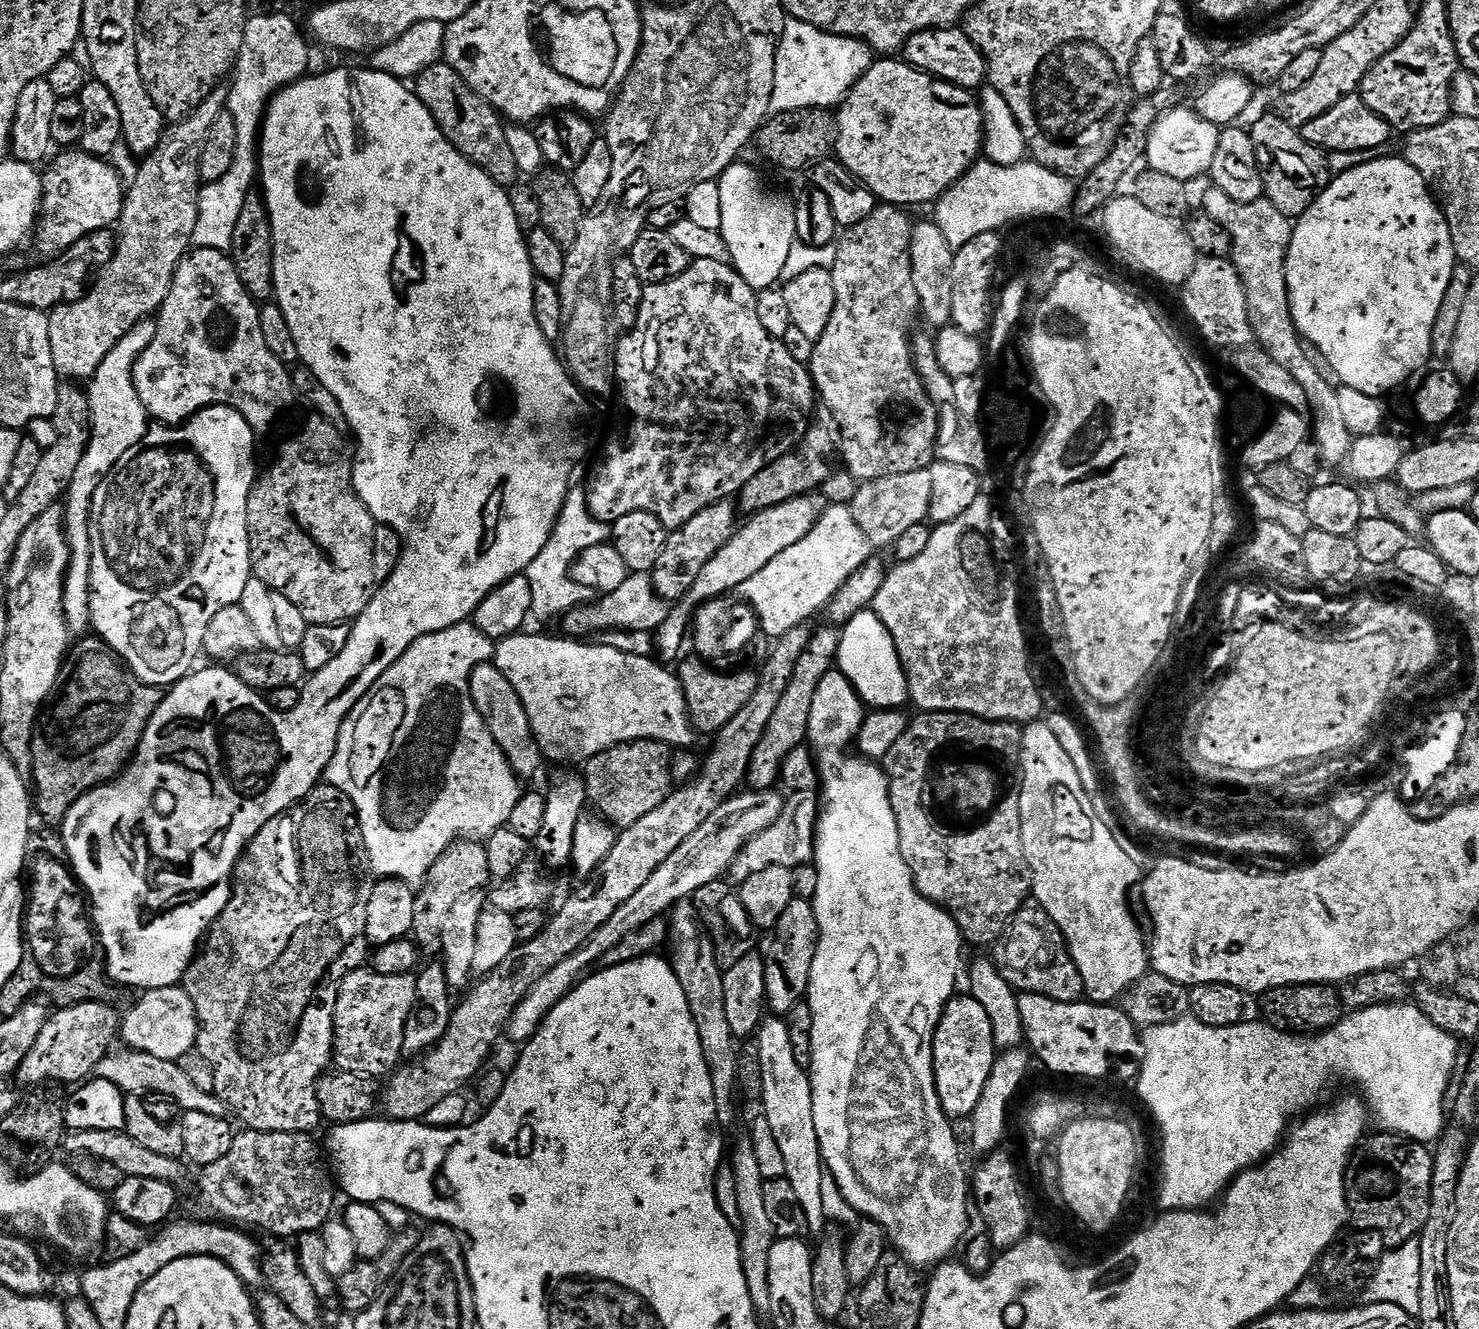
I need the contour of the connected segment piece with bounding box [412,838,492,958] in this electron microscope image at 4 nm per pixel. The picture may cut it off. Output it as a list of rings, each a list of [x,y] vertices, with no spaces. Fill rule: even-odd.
[[[463,838],[455,840],[438,858],[438,862],[430,866],[428,877],[416,893],[412,927],[416,946],[425,957],[436,958],[441,955],[444,947],[444,927],[446,918],[450,918],[450,910],[454,910],[454,906],[458,906],[462,898],[475,892],[484,892],[491,880],[490,865],[486,862],[486,850],[479,840]]]

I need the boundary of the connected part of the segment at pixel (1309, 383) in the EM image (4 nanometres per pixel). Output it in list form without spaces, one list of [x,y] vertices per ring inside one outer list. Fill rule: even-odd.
[[[1208,186],[1204,192],[1203,211],[1214,218],[1214,222],[1226,226],[1226,234],[1230,234],[1232,239],[1230,261],[1245,288],[1248,318],[1255,343],[1302,386],[1308,403],[1307,411],[1314,421],[1314,441],[1322,446],[1329,465],[1343,465],[1352,448],[1352,440],[1343,416],[1339,391],[1326,382],[1326,378],[1322,378],[1320,371],[1308,361],[1305,341],[1292,317],[1284,260],[1288,257],[1288,247],[1292,241],[1293,221],[1283,216],[1266,198],[1258,202],[1234,202],[1230,194],[1222,194],[1222,190],[1215,186]]]

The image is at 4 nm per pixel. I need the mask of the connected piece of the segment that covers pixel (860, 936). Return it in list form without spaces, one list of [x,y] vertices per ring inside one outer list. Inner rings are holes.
[[[838,670],[828,672],[814,693],[807,739],[807,743],[818,757],[818,788],[822,793],[819,797],[820,819],[816,822],[814,857],[818,870],[818,894],[814,903],[820,941],[814,954],[814,966],[810,970],[806,997],[806,1002],[814,1014],[810,1069],[814,1130],[818,1130],[820,1158],[824,1161],[827,1175],[836,1180],[840,1193],[845,1196],[849,1206],[859,1212],[861,1217],[882,1225],[888,1233],[891,1247],[913,1268],[932,1270],[945,1263],[956,1247],[961,1247],[965,1239],[964,1231],[968,1228],[968,1212],[970,1216],[970,1176],[969,1173],[964,1173],[964,1164],[960,1161],[962,1147],[956,1139],[953,1121],[940,1105],[932,1065],[932,1039],[936,1027],[942,1018],[944,1007],[957,991],[956,975],[960,972],[962,937],[960,927],[949,912],[927,900],[916,889],[914,878],[898,846],[898,818],[894,818],[890,802],[887,772],[879,763],[859,754],[847,756],[844,753],[844,747],[859,737],[865,715],[866,705],[848,679]],[[864,1032],[870,1032],[870,1046],[900,1046],[898,1058],[908,1060],[908,1068],[912,1076],[916,1076],[916,1082],[922,1086],[922,1094],[926,1100],[932,1154],[928,1154],[926,1164],[920,1164],[916,1180],[904,1192],[906,1200],[902,1200],[902,1204],[898,1204],[896,1208],[884,1206],[872,1196],[866,1196],[866,1192],[854,1180],[854,1160],[852,1156],[846,1156],[848,1128],[844,1120],[844,1110]]]

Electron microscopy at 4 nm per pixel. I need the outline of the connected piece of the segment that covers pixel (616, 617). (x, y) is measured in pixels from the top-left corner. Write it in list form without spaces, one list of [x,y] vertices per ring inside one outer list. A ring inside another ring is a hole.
[[[646,572],[629,574],[626,582],[618,586],[618,590],[605,592],[593,604],[585,603],[579,608],[572,609],[563,617],[565,633],[576,638],[584,638],[587,632],[599,633],[601,630],[619,630],[622,632],[647,632],[652,634],[658,629],[670,611],[669,601],[663,600],[654,590],[652,578]]]

